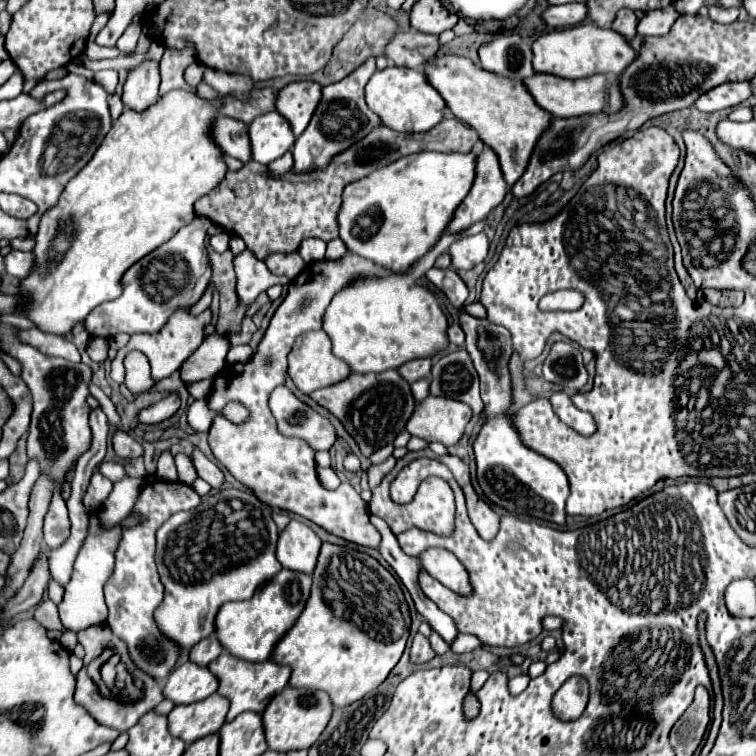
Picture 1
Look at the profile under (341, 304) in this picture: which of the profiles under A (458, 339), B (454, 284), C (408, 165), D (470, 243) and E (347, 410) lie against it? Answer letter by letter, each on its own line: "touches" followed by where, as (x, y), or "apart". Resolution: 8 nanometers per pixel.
A: touches (447, 334)
B: touches (428, 269)
C: touches (420, 258)
D: touches (462, 237)
E: touches (374, 372)

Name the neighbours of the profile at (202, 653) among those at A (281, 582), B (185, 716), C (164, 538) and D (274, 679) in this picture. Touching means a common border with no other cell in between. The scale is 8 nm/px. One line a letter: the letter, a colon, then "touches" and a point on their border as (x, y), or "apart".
A: touches (219, 642)
B: apart
C: touches (201, 640)
D: touches (215, 659)

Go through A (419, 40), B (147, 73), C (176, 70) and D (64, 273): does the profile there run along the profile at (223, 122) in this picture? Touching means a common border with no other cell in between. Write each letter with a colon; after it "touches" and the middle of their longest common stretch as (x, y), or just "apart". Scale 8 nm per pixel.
A: apart
B: apart
C: apart
D: touches (214, 138)

